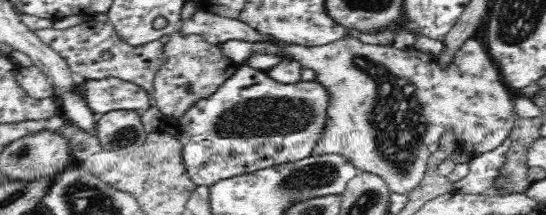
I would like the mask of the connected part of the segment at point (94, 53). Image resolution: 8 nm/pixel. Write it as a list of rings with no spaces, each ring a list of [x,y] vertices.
[[[82,21],[66,30],[52,27],[37,30],[35,33],[42,42],[48,43],[48,46],[60,54],[78,79],[120,78],[144,88],[151,95],[154,90],[154,77],[166,58],[164,57],[164,45],[159,39],[142,46],[132,46],[118,38],[116,29],[109,22]]]

